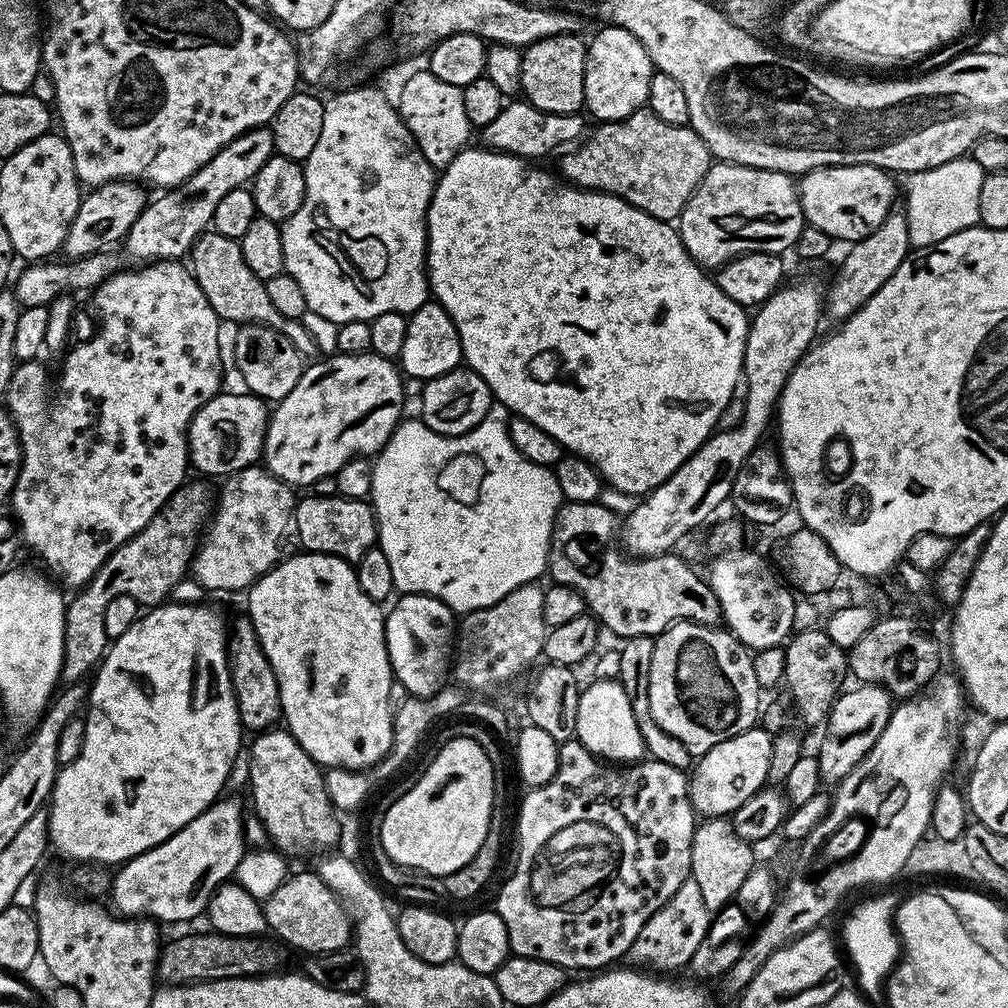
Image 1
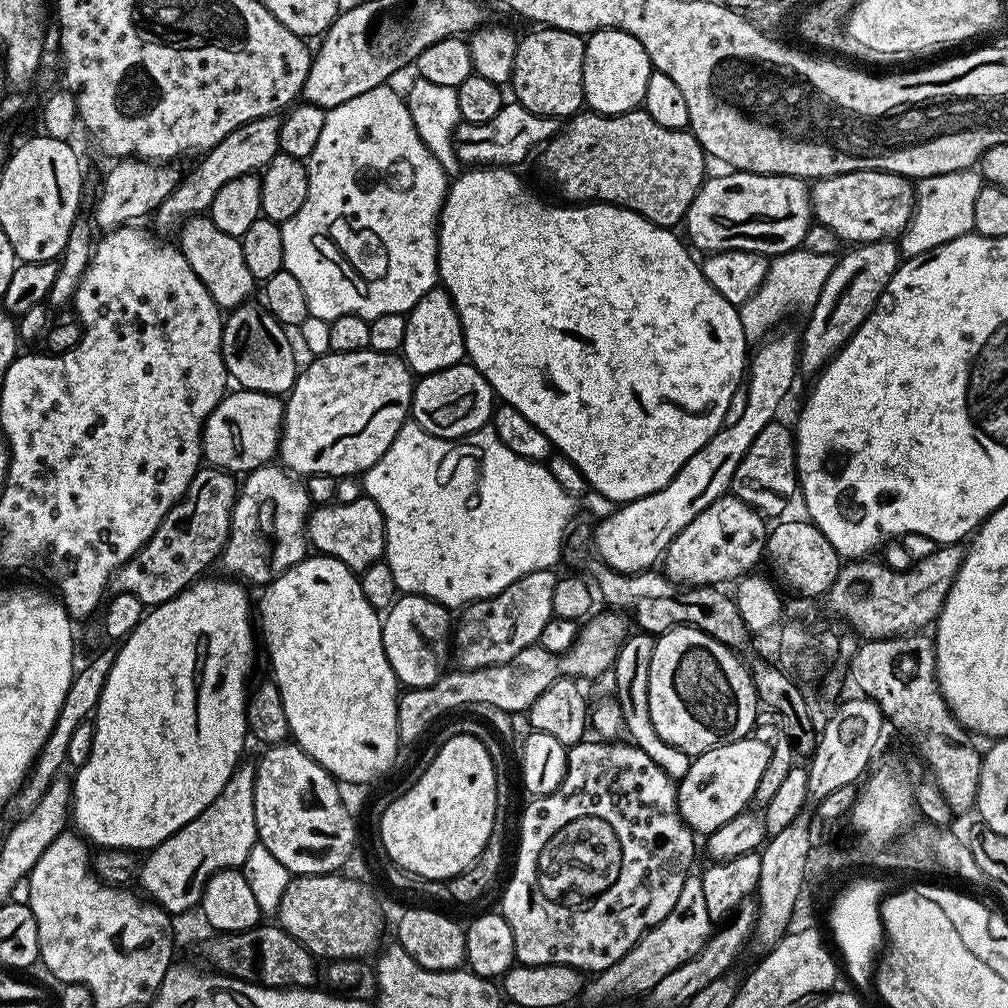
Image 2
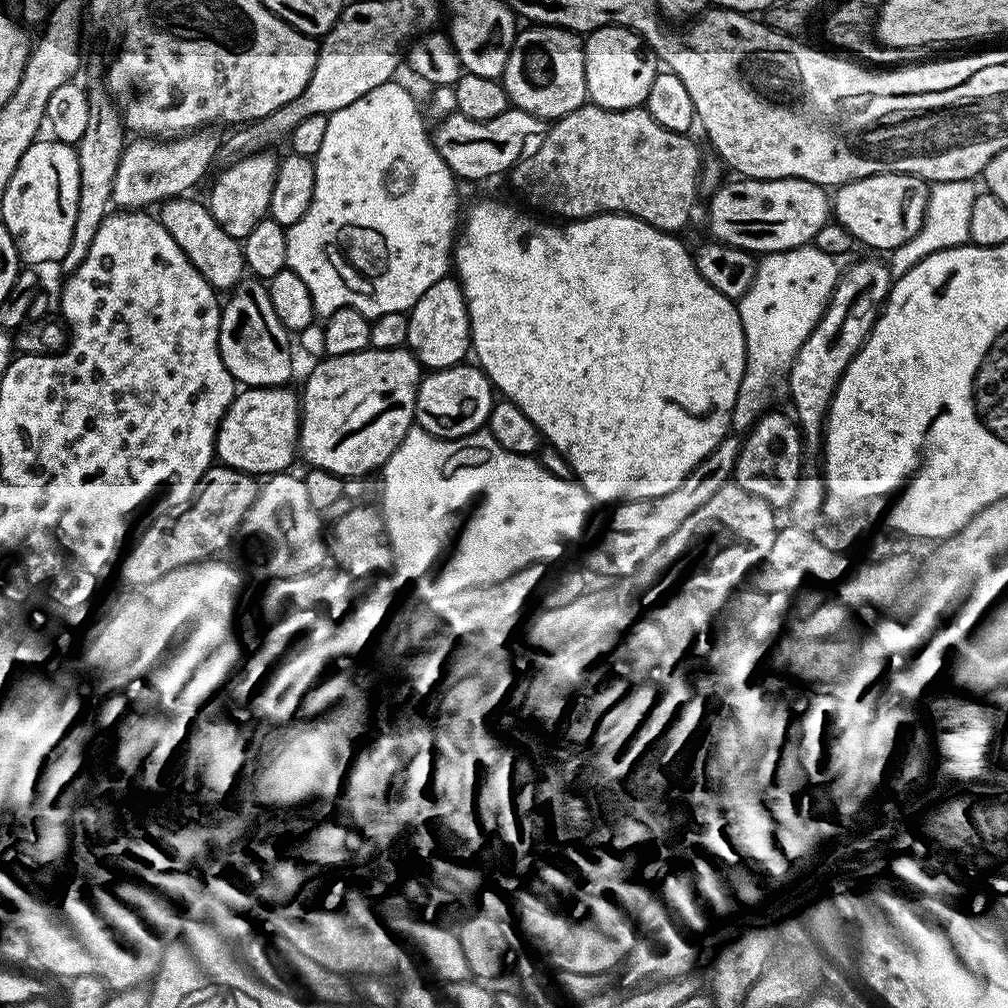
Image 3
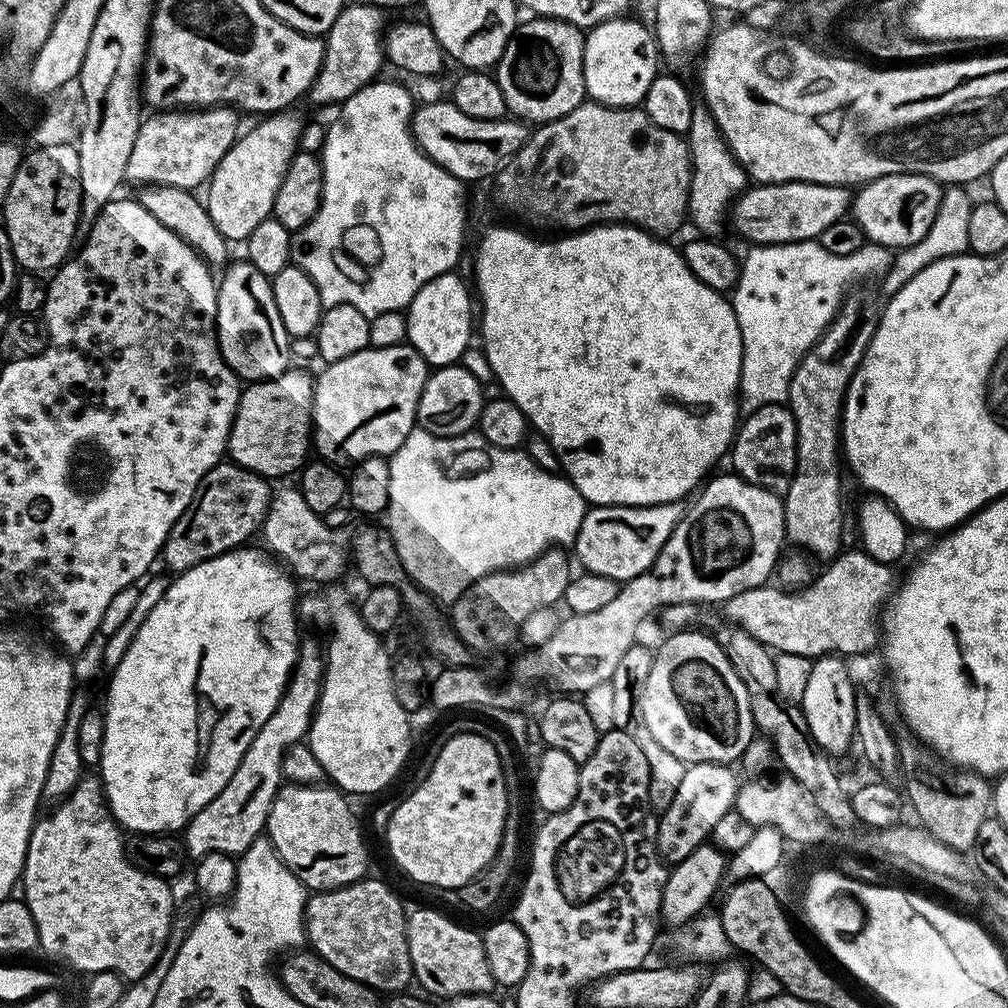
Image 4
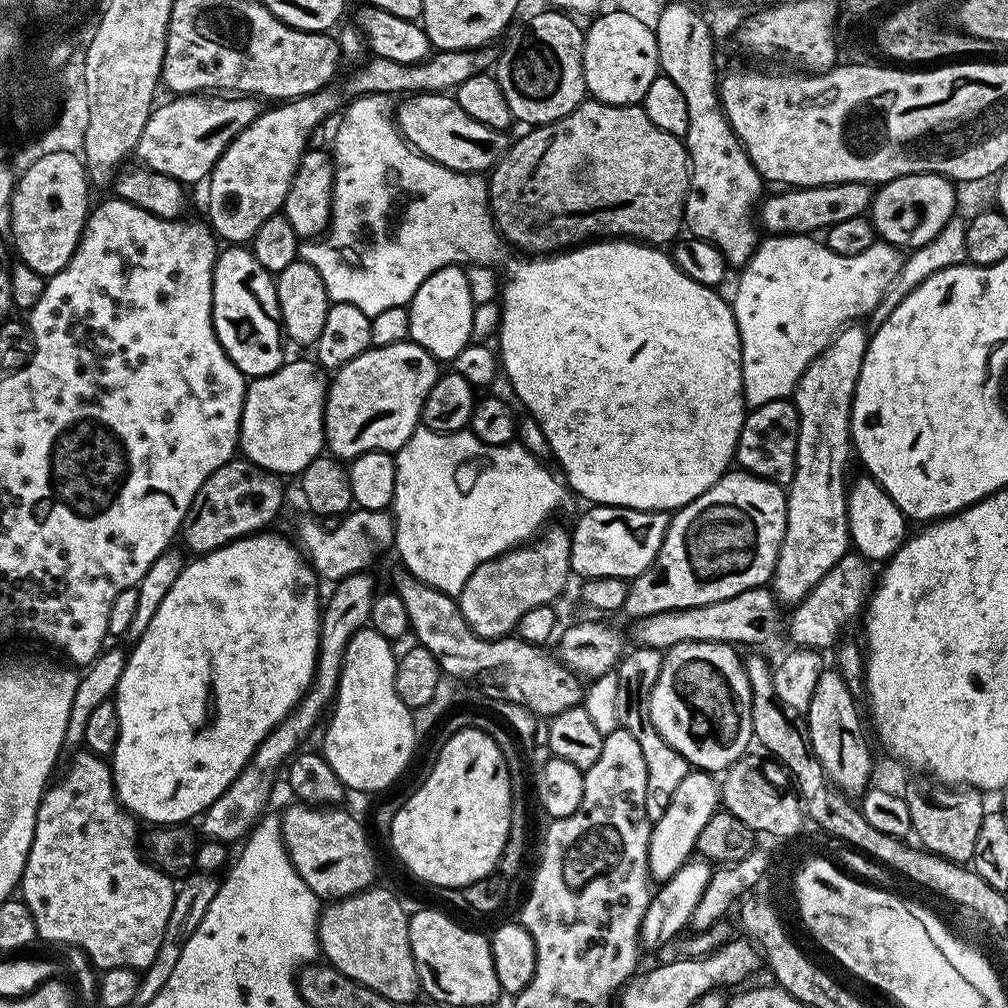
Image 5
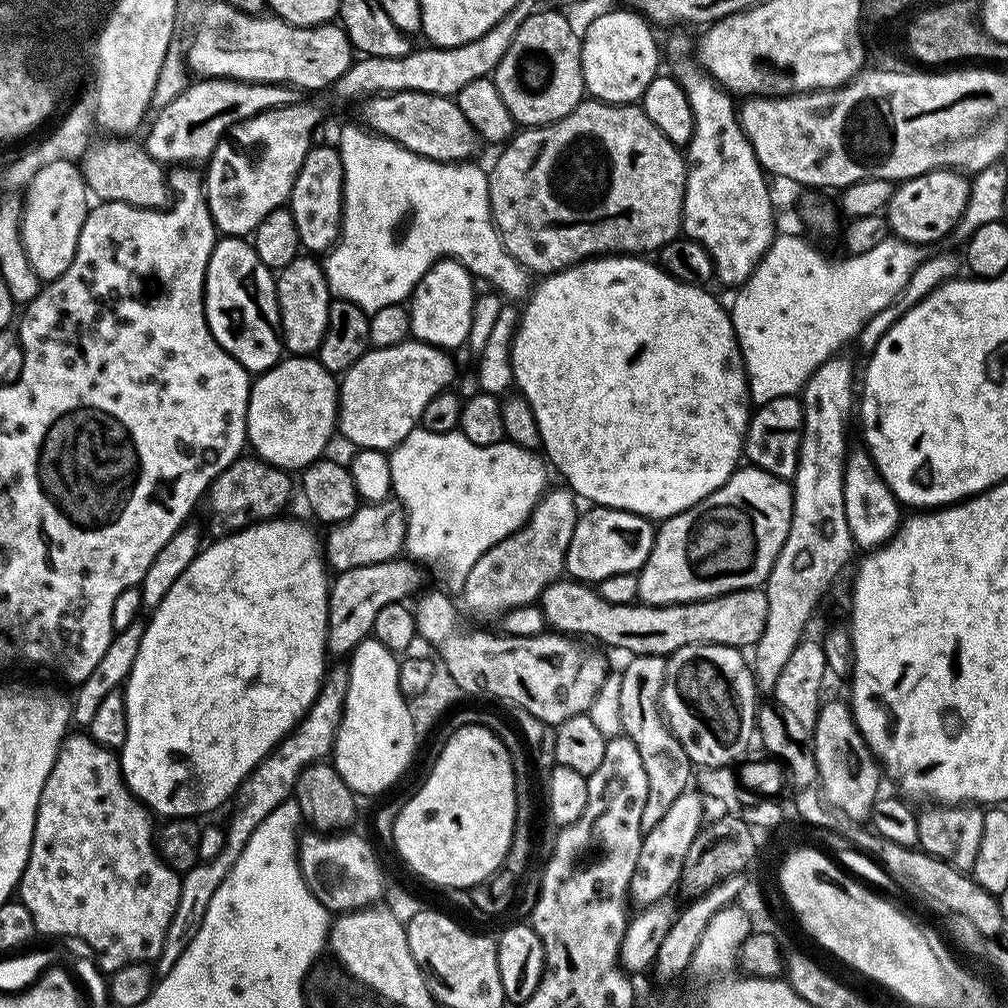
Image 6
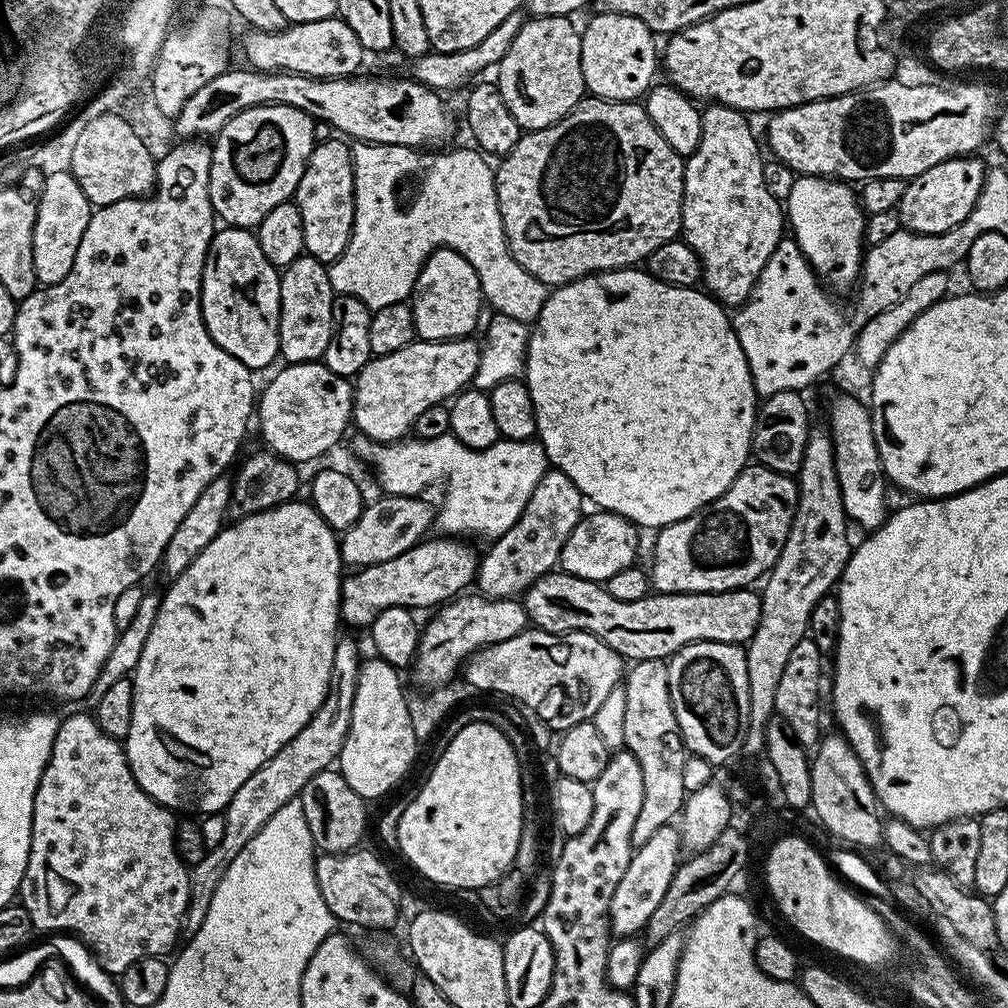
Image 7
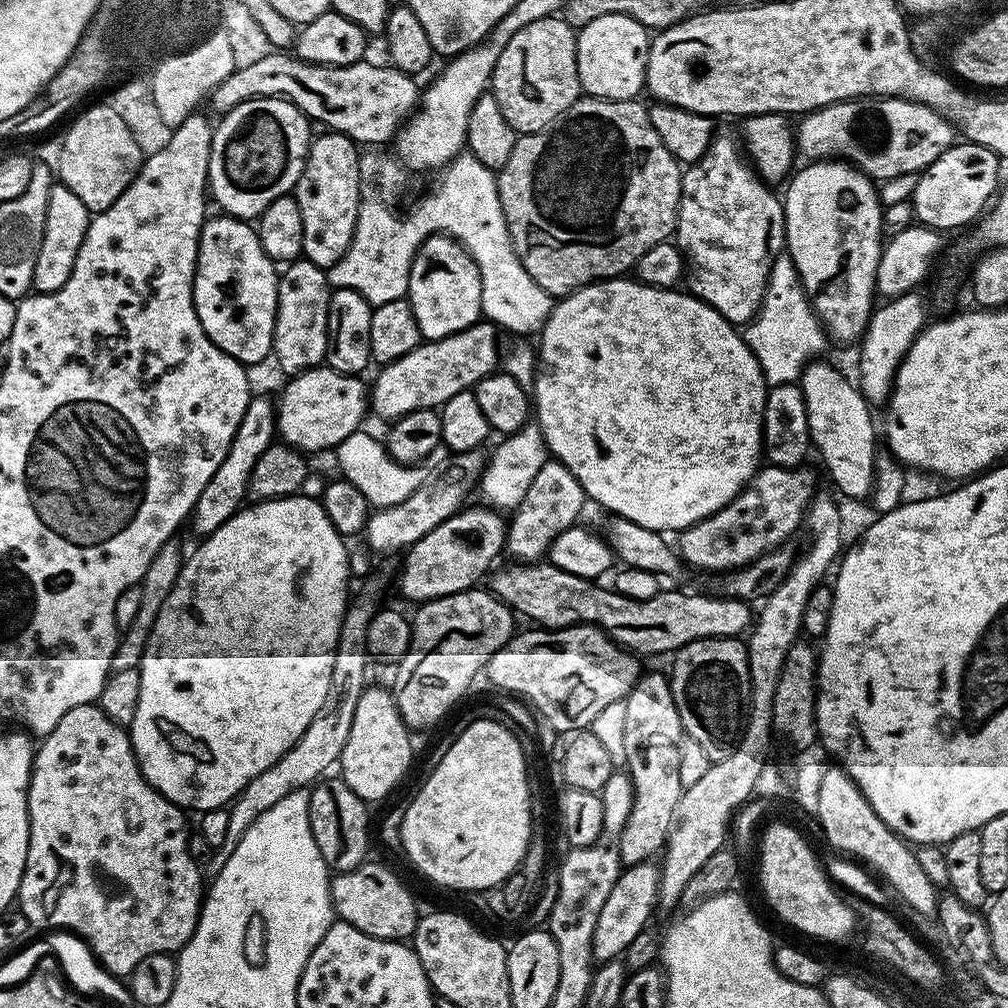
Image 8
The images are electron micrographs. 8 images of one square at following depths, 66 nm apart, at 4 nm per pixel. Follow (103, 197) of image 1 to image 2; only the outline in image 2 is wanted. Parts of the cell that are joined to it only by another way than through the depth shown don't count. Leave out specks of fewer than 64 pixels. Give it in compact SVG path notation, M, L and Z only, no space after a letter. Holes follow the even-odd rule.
M120 158L104 176L100 184L100 197L96 200L90 220L101 233L111 232L133 222L140 222L143 216L151 217L167 196L171 196L182 179L182 172L168 162L153 162L139 158Z

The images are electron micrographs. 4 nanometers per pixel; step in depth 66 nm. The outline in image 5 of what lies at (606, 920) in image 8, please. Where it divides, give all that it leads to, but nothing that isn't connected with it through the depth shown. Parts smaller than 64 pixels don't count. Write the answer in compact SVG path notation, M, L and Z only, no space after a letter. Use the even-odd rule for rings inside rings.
M692 770L674 790L670 798L670 806L666 806L666 814L658 818L652 825L650 842L648 843L648 872L652 875L653 881L663 882L672 875L678 873L682 866L693 859L696 852L698 834L706 827L721 807L721 789L717 781L703 770Z

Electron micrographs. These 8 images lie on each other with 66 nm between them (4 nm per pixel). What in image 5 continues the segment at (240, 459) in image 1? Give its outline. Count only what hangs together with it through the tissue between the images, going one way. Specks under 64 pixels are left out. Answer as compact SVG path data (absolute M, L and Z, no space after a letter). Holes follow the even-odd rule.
M289 359L268 376L257 376L247 385L240 419L239 451L243 459L281 478L295 477L325 451L324 403L330 380L315 359Z

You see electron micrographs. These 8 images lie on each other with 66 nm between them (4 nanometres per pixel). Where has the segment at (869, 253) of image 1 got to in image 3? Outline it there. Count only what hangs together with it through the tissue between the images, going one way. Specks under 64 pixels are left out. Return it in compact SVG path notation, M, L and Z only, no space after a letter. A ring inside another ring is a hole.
M860 260L843 269L836 284L834 294L810 338L802 342L802 350L794 358L786 373L786 385L792 395L794 419L802 433L805 453L819 453L822 448L824 419L828 407L832 405L832 395L836 393L838 382L858 350L866 342L870 330L876 325L880 309L892 289L894 277L889 265L880 260Z

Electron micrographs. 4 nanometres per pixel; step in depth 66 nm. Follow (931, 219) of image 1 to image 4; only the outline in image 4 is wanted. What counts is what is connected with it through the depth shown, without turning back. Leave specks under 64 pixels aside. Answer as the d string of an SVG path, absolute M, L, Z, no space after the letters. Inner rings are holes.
M948 186L943 189L940 205L934 214L934 223L931 224L930 230L926 230L926 238L922 242L914 242L914 246L901 248L892 257L892 265L888 267L887 272L882 277L884 283L885 297L894 295L918 270L926 270L930 262L938 262L942 258L951 256L963 256L969 251L968 243L970 242L970 214L974 203L973 197L967 196L965 189L960 186Z

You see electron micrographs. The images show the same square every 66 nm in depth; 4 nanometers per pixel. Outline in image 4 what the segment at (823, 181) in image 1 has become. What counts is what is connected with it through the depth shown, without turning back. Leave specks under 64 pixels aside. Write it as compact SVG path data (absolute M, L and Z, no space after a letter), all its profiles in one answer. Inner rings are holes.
M913 172L890 174L869 180L855 193L850 216L871 243L893 250L909 248L914 246L914 242L922 242L922 238L926 238L926 230L930 230L934 223L941 195L942 185L938 180Z

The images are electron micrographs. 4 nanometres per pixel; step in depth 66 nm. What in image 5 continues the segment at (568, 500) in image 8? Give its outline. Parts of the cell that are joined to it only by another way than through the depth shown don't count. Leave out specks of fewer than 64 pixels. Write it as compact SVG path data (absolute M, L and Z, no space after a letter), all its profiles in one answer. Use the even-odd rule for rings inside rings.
M548 526L535 538L523 543L518 548L511 548L496 556L493 560L482 562L466 586L462 586L458 597L462 618L483 640L500 640L517 631L526 614L543 604L552 604L564 592L568 576L573 575L570 562L572 533L567 527Z

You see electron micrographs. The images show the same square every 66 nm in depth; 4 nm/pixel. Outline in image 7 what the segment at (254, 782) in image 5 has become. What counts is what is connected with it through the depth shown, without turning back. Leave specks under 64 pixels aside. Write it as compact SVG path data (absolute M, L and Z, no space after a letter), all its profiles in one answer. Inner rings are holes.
M440 538L444 540L421 539L419 544L398 554L398 558L390 558L390 562L369 564L361 567L353 576L345 575L340 585L340 618L352 628L367 629L374 620L388 607L402 607L411 610L443 606L465 591L467 584L476 579L476 569L480 566L480 556L460 538Z

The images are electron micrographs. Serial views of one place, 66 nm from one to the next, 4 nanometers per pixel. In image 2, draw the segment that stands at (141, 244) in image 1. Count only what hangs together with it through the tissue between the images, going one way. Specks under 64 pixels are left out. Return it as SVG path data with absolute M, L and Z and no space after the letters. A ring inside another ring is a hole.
M279 115L254 118L254 122L246 122L238 126L238 130L230 130L218 146L209 148L199 157L196 169L185 175L173 190L171 196L167 196L154 213L154 221L161 228L159 231L175 233L191 216L199 216L207 213L214 202L214 194L226 186L234 178L251 176L259 173L271 160L280 153L280 121Z

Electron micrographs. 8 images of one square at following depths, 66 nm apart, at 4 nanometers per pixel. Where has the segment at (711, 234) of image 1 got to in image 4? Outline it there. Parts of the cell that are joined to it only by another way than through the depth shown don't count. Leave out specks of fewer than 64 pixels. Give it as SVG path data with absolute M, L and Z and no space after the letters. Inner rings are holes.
M797 180L789 184L756 184L736 197L730 209L730 228L732 224L733 230L752 246L816 240L826 226L849 215L853 199L853 193L839 184L807 184Z

